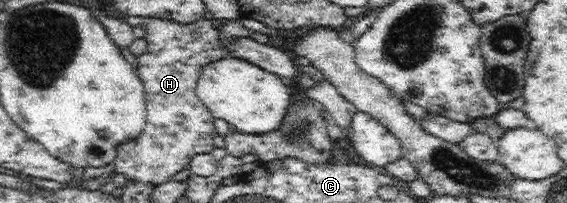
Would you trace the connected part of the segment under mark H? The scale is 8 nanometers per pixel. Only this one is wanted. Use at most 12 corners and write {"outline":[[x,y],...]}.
{"outline":[[204,17],[142,25],[142,135],[115,171],[157,186],[213,151],[197,97],[207,63],[231,56]]}

